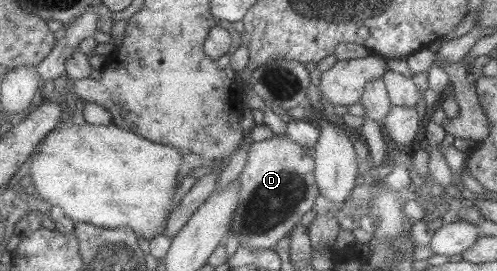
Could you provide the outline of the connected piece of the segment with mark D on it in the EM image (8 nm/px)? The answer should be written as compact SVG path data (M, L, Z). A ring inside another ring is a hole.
M273 135L267 139L251 142L247 150L245 167L238 175L238 198L233 218L229 220L229 231L238 233L239 247L245 249L270 249L287 236L293 227L300 224L301 216L312 208L313 200L319 194L314 180L314 150L295 143L286 136Z

